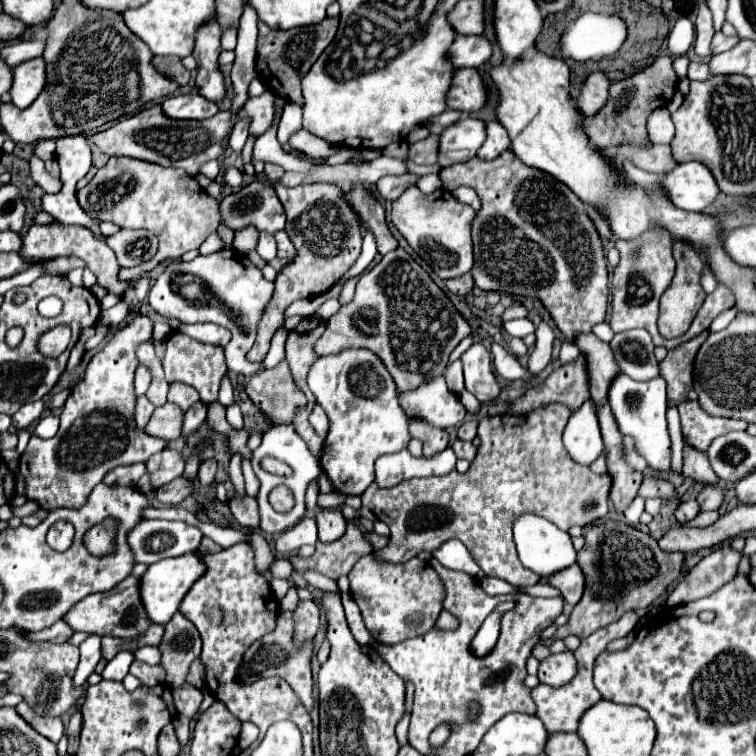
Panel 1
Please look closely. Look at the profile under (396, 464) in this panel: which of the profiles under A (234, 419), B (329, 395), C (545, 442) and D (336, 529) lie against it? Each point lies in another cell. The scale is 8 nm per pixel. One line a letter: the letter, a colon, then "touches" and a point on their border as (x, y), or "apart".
A: apart
B: touches (381, 456)
C: touches (412, 478)
D: apart

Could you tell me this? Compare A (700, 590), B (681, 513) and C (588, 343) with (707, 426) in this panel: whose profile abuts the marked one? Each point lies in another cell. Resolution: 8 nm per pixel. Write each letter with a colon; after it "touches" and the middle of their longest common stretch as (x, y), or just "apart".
A: apart
B: apart
C: apart

